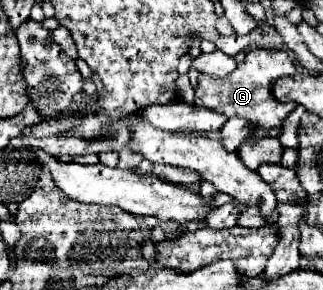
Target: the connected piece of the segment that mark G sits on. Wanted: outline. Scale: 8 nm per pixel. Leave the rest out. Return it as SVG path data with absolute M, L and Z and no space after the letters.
M249 49L245 55L245 61L237 65L237 69L229 77L209 77L199 75L199 87L195 91L195 105L213 109L215 113L221 113L225 117L245 117L249 123L257 127L253 133L253 139L263 137L279 137L281 135L281 123L283 119L297 107L293 103L281 103L273 97L271 85L275 79L285 77L287 73L295 73L297 65L295 59L289 55L289 51L281 49Z

